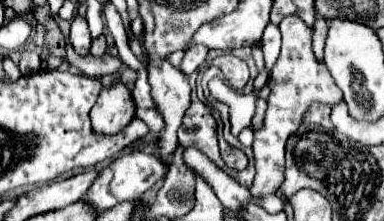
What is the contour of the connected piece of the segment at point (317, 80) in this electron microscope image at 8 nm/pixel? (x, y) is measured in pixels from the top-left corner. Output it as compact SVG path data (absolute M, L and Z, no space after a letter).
M289 16L281 20L279 30L283 34L283 46L277 64L273 66L271 78L267 82L271 94L267 98L269 106L265 112L265 128L261 132L255 132L255 142L253 142L257 176L253 180L251 194L257 196L275 194L279 190L283 182L283 168L285 168L285 144L289 136L299 130L309 106L315 102L321 102L325 106L335 106L343 100L343 94L333 82L327 66L321 64L313 54L313 28L309 28L301 18Z

